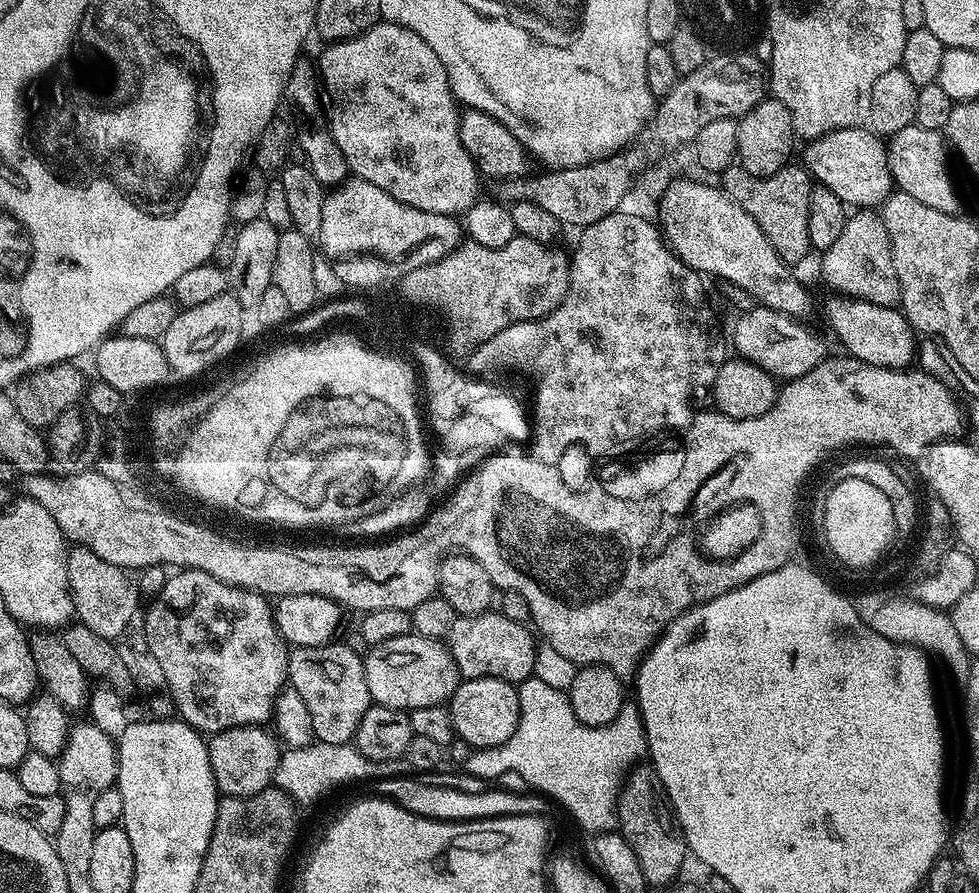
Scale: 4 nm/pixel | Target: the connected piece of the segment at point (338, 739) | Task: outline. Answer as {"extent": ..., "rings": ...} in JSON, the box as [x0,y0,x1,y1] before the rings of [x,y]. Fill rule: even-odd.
{"extent":[288,642,374,744],"rings":[[[329,642],[313,648],[293,647],[288,653],[288,680],[310,709],[316,740],[322,744],[352,744],[356,731],[374,701],[366,684],[362,656],[347,643]]]}

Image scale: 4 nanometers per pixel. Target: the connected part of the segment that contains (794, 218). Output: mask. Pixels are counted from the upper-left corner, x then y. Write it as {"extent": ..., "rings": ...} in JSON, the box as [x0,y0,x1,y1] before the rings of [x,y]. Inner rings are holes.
{"extent":[722,166,814,266],"rings":[[[733,166],[722,173],[722,190],[738,206],[742,206],[742,210],[746,210],[754,222],[758,222],[762,234],[766,234],[770,246],[774,246],[784,263],[796,266],[799,260],[807,258],[812,248],[808,233],[808,195],[813,190],[814,180],[803,167],[792,167],[785,166],[769,176],[752,176],[746,169]]]}

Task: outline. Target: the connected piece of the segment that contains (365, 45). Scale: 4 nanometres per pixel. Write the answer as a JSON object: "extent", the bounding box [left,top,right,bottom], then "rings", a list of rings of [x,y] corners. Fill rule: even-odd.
{"extent":[318,22,481,216],"rings":[[[387,22],[375,23],[367,32],[361,32],[359,36],[353,37],[351,40],[340,40],[336,43],[329,43],[318,59],[318,76],[322,81],[323,91],[332,99],[332,112],[330,108],[330,127],[334,142],[338,142],[338,150],[342,150],[342,154],[346,154],[346,162],[348,163],[348,171],[353,177],[370,182],[374,186],[378,186],[378,190],[386,190],[386,194],[390,194],[394,198],[398,198],[398,202],[402,202],[406,206],[414,206],[423,212],[430,214],[442,214],[443,216],[452,216],[453,214],[463,213],[478,199],[480,188],[481,173],[478,171],[478,164],[467,153],[459,141],[460,114],[458,113],[458,101],[452,95],[452,87],[448,81],[446,74],[446,66],[442,66],[442,62],[438,59],[438,54],[434,54],[434,50],[430,50],[430,46],[426,46],[426,42],[422,42],[422,38],[418,38],[418,34],[414,34],[414,30],[406,30],[401,24],[390,24]]]}

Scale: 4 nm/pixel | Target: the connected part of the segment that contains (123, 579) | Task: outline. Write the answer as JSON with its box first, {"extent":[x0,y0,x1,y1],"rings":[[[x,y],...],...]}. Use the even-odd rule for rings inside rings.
{"extent":[68,547,138,642],"rings":[[[73,547],[68,553],[68,589],[72,592],[75,619],[90,626],[94,634],[102,634],[102,638],[113,642],[119,641],[119,636],[127,630],[136,612],[138,584],[128,576],[131,575],[125,569],[102,562],[102,558],[88,548]]]}

